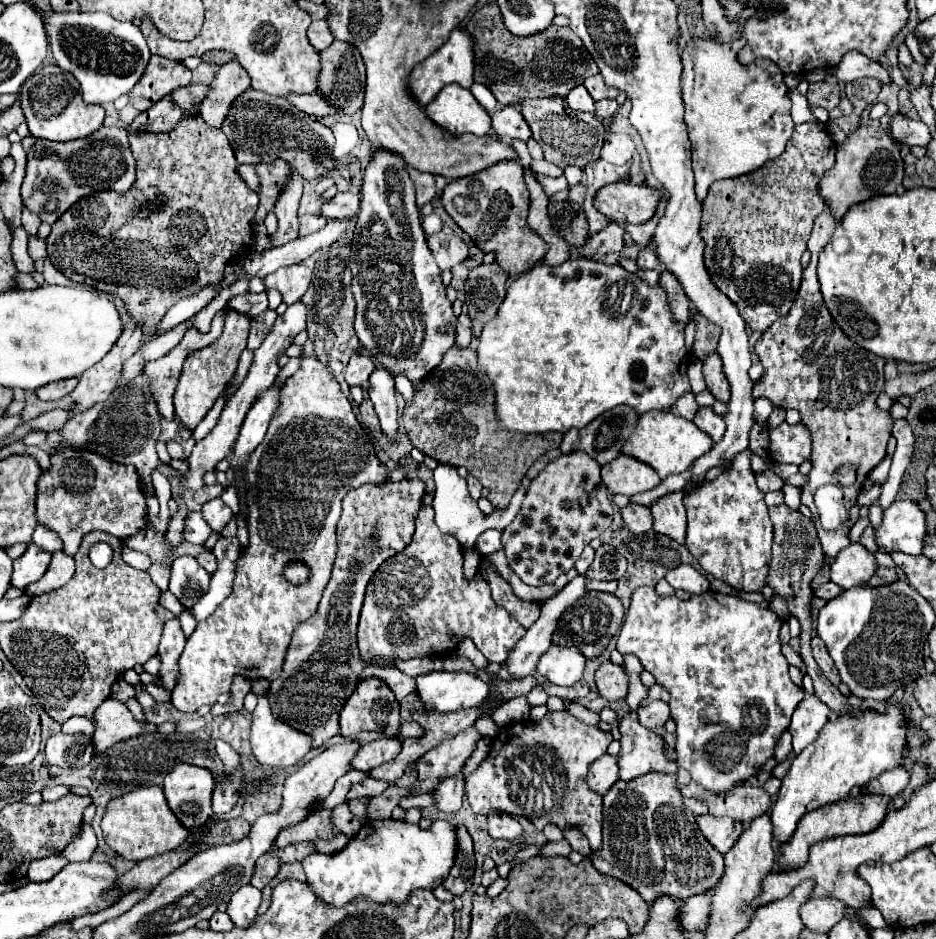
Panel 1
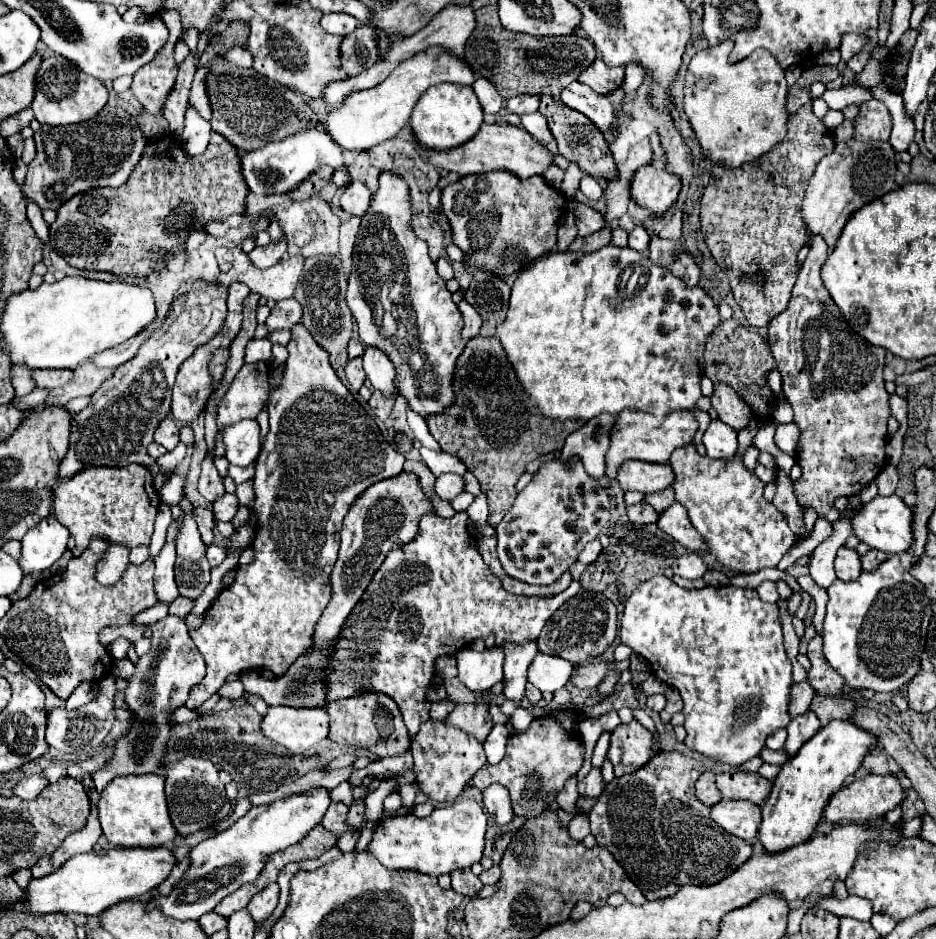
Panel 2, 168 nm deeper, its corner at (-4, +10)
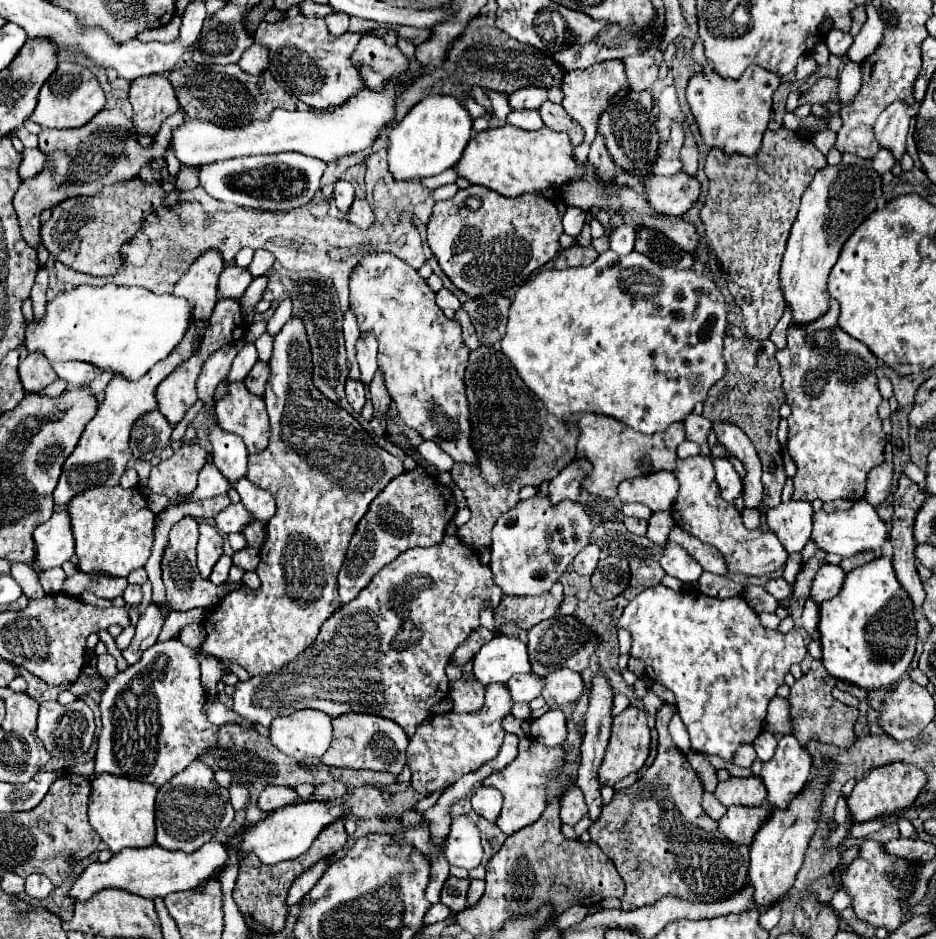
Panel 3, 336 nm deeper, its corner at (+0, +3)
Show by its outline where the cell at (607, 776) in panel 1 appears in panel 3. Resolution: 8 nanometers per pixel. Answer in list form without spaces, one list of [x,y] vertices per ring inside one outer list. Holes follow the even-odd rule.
[[[576,785],[568,787],[562,801],[560,801],[562,823],[576,825],[586,813],[588,813],[588,807],[586,807],[586,801],[584,801],[584,793]]]

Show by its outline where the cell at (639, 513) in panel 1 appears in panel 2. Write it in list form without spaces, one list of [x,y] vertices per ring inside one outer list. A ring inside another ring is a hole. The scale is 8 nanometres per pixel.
[[[640,502],[636,506],[628,506],[628,518],[632,524],[652,524],[658,520],[658,514],[648,502]]]

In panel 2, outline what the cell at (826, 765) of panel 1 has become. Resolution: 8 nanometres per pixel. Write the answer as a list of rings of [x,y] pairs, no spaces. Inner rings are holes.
[[[832,720],[828,726],[820,728],[818,734],[810,738],[800,748],[800,752],[782,766],[780,774],[774,780],[772,792],[762,806],[762,824],[758,838],[764,852],[778,854],[812,838],[826,802],[830,802],[832,794],[842,788],[844,778],[860,768],[874,742],[878,742],[876,736],[864,732],[854,722]]]

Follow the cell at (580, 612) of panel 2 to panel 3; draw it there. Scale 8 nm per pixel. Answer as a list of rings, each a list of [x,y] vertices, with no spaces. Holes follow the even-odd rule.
[[[556,613],[552,619],[546,619],[528,631],[528,657],[532,663],[532,671],[540,675],[552,673],[560,667],[584,671],[600,643],[602,639],[588,625],[584,625],[578,617]]]

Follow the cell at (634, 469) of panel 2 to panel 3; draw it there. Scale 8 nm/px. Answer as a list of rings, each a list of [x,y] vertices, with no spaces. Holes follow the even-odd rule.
[[[670,471],[632,477],[618,485],[618,499],[622,503],[642,503],[652,511],[670,509],[676,499],[676,493],[678,481]]]

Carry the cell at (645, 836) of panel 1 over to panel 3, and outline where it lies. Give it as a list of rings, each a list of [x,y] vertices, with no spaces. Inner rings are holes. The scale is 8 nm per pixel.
[[[665,703],[656,714],[655,727],[656,731],[658,731],[658,755],[656,755],[656,761],[642,773],[642,777],[640,777],[634,785],[630,785],[630,787],[626,787],[626,789],[622,789],[622,791],[616,791],[612,803],[604,805],[600,817],[590,825],[590,831],[588,831],[590,837],[592,837],[592,841],[612,859],[612,863],[616,865],[620,877],[622,877],[624,883],[626,883],[626,897],[622,897],[622,909],[626,909],[626,911],[632,911],[632,909],[638,909],[638,907],[644,907],[644,905],[652,905],[652,903],[656,903],[656,901],[658,901],[660,897],[664,897],[664,895],[678,895],[678,897],[684,897],[684,899],[688,899],[688,901],[704,901],[704,903],[708,903],[708,901],[718,901],[718,899],[724,899],[724,897],[732,895],[734,891],[738,891],[738,889],[748,881],[748,865],[750,865],[748,847],[746,847],[746,845],[738,845],[738,843],[734,843],[734,841],[730,841],[730,839],[726,839],[726,837],[720,837],[718,827],[716,827],[716,821],[712,821],[712,819],[702,811],[702,805],[700,805],[702,793],[704,793],[702,783],[700,783],[698,775],[694,773],[694,769],[688,765],[688,761],[686,761],[686,757],[682,755],[682,751],[680,751],[680,749],[672,743],[672,739],[670,739],[668,724],[670,719],[672,719],[672,715],[674,715],[674,705],[667,703]]]

